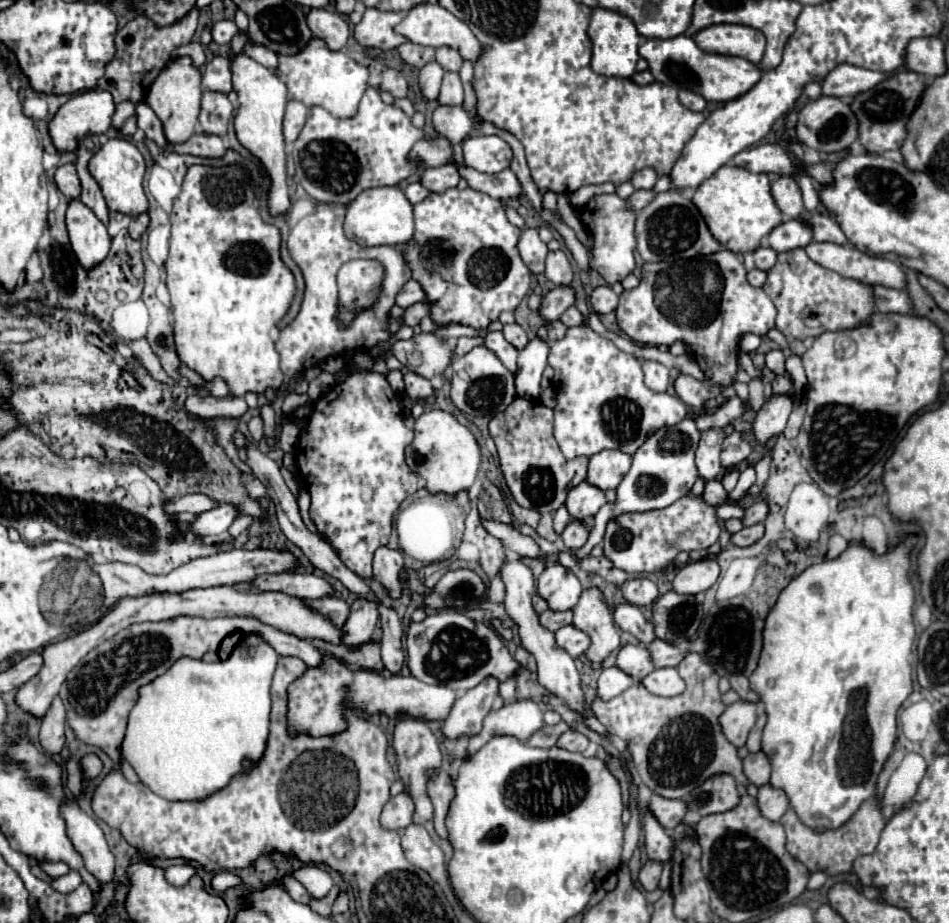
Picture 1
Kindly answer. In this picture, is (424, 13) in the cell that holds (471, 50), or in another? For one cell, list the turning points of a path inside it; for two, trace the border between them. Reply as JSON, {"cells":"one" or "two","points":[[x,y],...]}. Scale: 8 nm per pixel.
{"cells":"one","points":[[445,30]]}

